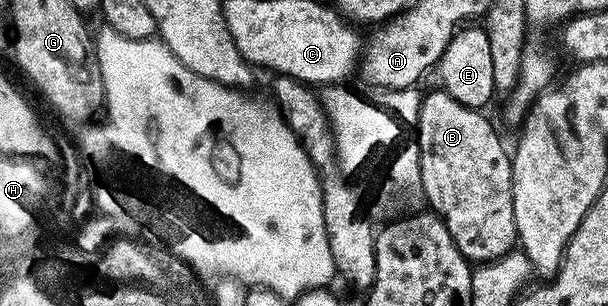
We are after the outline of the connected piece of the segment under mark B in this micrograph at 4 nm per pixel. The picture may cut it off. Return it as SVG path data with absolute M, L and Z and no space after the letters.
M436 90L422 97L417 127L419 169L425 204L443 220L456 248L464 258L476 265L499 260L517 244L517 226L513 222L513 174L509 148L503 145L495 128L478 108L461 106L447 92Z

